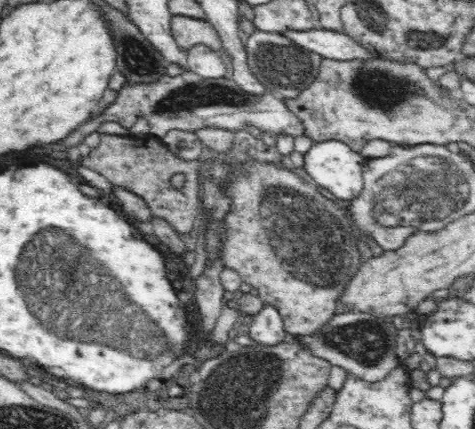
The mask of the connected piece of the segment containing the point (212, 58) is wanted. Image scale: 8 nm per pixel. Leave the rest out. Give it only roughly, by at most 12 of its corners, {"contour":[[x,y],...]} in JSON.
{"contour":[[207,45],[186,50],[186,68],[205,79],[220,79],[227,67],[220,50]]}

